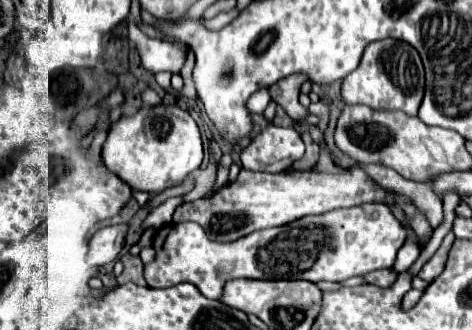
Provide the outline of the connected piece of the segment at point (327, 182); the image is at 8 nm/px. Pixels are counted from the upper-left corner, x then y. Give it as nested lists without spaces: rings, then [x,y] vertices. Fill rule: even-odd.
[[[358,165],[350,167],[346,173],[328,175],[314,171],[286,171],[286,173],[254,173],[242,169],[236,183],[226,185],[210,199],[196,199],[192,203],[182,203],[174,211],[174,221],[194,221],[204,227],[206,235],[214,241],[236,241],[252,231],[266,227],[280,227],[292,223],[306,215],[326,213],[338,207],[352,207],[362,203],[386,203],[400,205],[406,211],[410,227],[426,243],[432,227],[426,217],[414,207],[408,197],[402,197],[394,191],[378,187]]]

